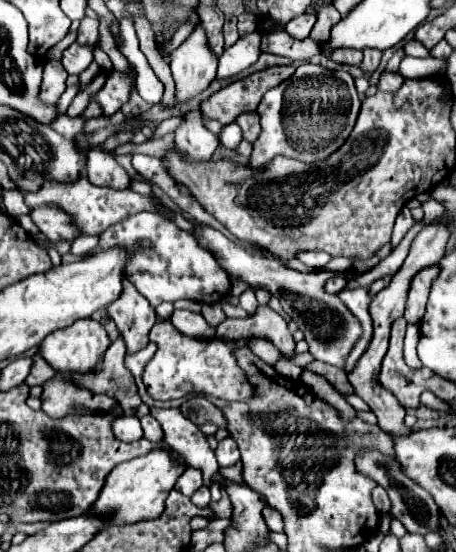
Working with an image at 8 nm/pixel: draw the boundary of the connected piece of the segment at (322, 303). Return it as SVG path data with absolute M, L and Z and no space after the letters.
M200 223L196 225L196 237L202 247L208 247L208 251L212 251L216 255L222 269L230 277L240 277L256 287L264 287L276 299L280 299L280 305L286 311L286 315L290 315L294 319L294 323L298 325L298 329L304 333L304 341L308 343L308 351L312 353L314 359L340 367L340 369L344 367L346 357L350 355L352 347L356 345L356 341L362 335L362 325L350 313L350 309L340 301L338 295L326 293L324 285L336 273L332 273L332 271L322 271L322 273L314 273L314 275L300 273L296 269L282 265L276 259L260 257L260 255L252 253L248 247L242 247L242 245L230 241L220 231L214 231L212 227L200 225Z

